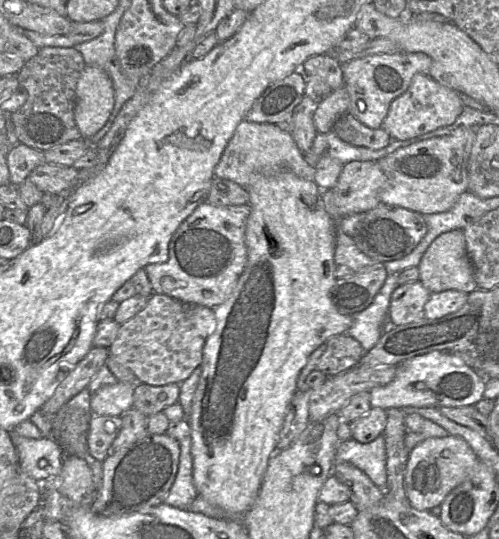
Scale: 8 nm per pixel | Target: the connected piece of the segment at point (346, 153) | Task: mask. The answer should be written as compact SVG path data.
M333 130L327 133L317 133L311 149L304 155L307 164L316 167L319 159L329 155L337 159L342 165L351 161L375 161L383 158L395 150L411 145L415 137L407 140L392 140L389 145L380 150L352 146L342 141Z

